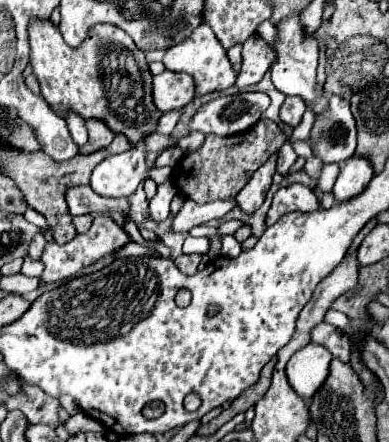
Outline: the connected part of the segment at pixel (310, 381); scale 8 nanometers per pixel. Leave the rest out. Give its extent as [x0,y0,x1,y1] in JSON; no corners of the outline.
[286,344,332,400]

